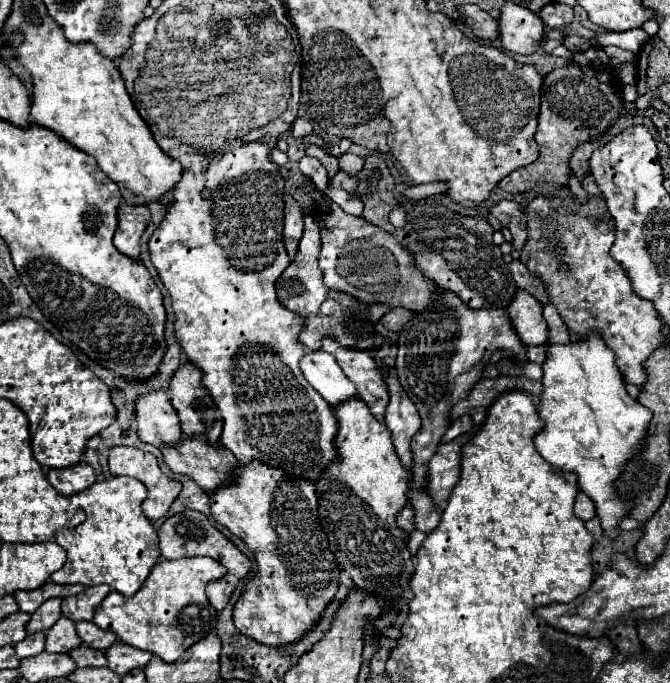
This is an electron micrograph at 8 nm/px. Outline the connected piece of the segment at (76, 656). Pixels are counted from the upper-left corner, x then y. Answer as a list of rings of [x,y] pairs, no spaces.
[[[80,645],[80,647],[72,649],[68,655],[74,659],[74,663],[78,667],[104,667],[106,665],[104,651],[92,649],[92,647],[86,647],[86,645]]]

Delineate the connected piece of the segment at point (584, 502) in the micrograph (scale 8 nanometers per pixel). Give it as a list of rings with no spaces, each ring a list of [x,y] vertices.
[[[580,491],[578,497],[576,497],[576,503],[574,503],[574,515],[582,521],[588,521],[592,517],[596,517],[596,505]]]

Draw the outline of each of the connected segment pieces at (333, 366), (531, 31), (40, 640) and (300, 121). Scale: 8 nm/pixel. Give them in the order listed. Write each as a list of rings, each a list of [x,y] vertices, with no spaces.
[[[308,351],[300,359],[300,369],[306,377],[306,381],[334,407],[336,403],[342,403],[346,399],[356,397],[354,385],[342,375],[342,369],[338,367],[334,355],[326,351]]]
[[[506,3],[500,9],[498,19],[498,33],[502,47],[512,53],[530,55],[536,51],[540,39],[542,39],[542,19],[528,11],[526,7],[520,7],[516,3]]]
[[[32,633],[32,635],[28,635],[24,641],[20,641],[20,643],[14,645],[16,655],[20,659],[24,659],[24,657],[30,657],[30,655],[42,653],[44,651],[44,637],[46,637],[44,633]]]
[[[298,117],[298,119],[294,121],[294,125],[292,125],[292,137],[294,137],[294,139],[304,139],[304,137],[308,137],[308,135],[312,135],[312,125],[310,125],[310,121],[304,119],[304,117]]]

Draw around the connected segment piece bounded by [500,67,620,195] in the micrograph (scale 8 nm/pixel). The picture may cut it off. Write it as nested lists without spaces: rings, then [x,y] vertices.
[[[560,67],[544,77],[540,91],[540,113],[538,113],[538,129],[536,143],[540,155],[528,167],[520,167],[512,171],[508,177],[500,181],[500,187],[510,193],[524,193],[540,181],[552,181],[556,185],[566,185],[570,179],[568,161],[578,143],[594,141],[600,137],[620,115],[620,97],[618,89],[600,83],[596,77],[584,75],[578,67]]]

